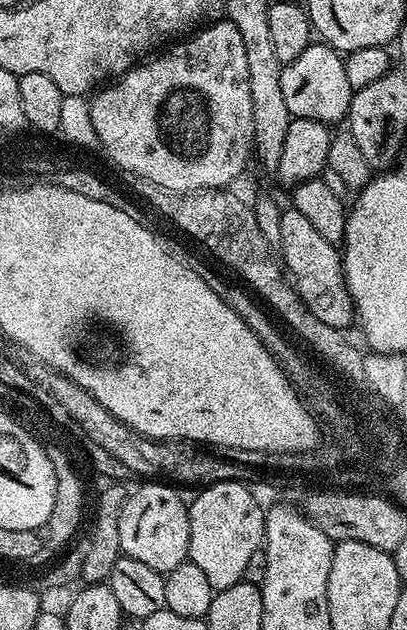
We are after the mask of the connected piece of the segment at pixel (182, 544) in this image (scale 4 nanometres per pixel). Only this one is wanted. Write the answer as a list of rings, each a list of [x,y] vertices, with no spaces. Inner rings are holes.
[[[153,480],[148,484],[149,486],[141,486],[137,491],[130,493],[128,497],[125,499],[125,503],[123,504],[123,508],[121,509],[121,515],[119,516],[119,544],[121,545],[121,553],[126,558],[130,558],[131,560],[139,560],[142,564],[147,564],[147,568],[155,568],[155,572],[159,572],[160,574],[169,574],[175,568],[179,568],[179,564],[183,564],[187,561],[189,557],[189,507],[187,505],[186,499],[181,499],[179,495],[176,494],[175,491],[172,490],[172,485],[162,484],[160,481]]]

